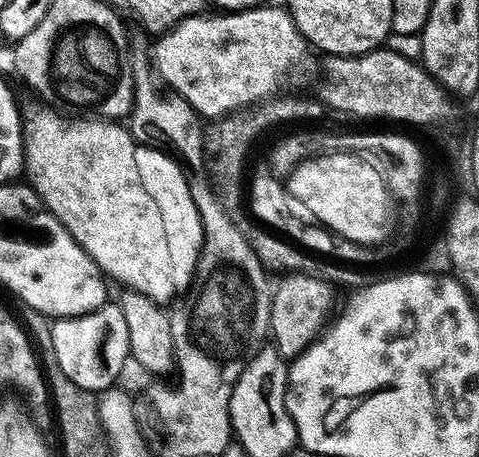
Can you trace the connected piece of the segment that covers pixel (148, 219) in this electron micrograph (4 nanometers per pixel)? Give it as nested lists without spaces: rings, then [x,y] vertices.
[[[42,103],[23,106],[20,116],[24,179],[37,193],[39,204],[68,229],[107,280],[115,279],[155,303],[169,304],[178,286],[185,279],[193,280],[198,256],[202,254],[200,213],[188,189],[187,172],[179,167],[177,159],[173,154],[138,143],[121,122],[113,119],[69,119]]]

